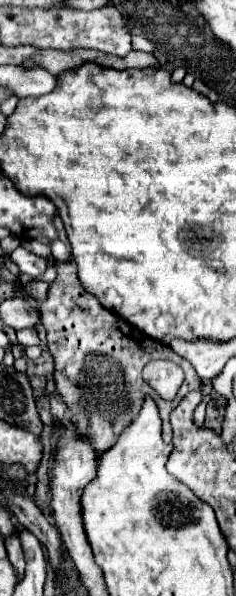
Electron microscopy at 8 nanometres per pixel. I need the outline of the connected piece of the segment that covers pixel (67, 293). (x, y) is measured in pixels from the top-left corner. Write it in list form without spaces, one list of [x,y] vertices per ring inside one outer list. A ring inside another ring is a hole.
[[[62,263],[58,267],[58,277],[50,285],[44,303],[40,305],[42,325],[48,333],[48,349],[54,359],[54,383],[56,391],[68,407],[68,421],[74,425],[76,433],[88,439],[96,455],[108,451],[120,437],[120,433],[136,419],[146,397],[152,397],[158,405],[162,417],[162,437],[166,443],[172,441],[170,411],[184,399],[186,393],[199,390],[202,380],[194,367],[176,355],[168,345],[148,339],[142,331],[136,331],[130,323],[124,323],[112,311],[100,307],[98,299],[82,291],[76,277],[76,263]],[[154,359],[168,359],[182,365],[186,379],[174,401],[164,401],[150,385],[142,379],[142,367]]]

